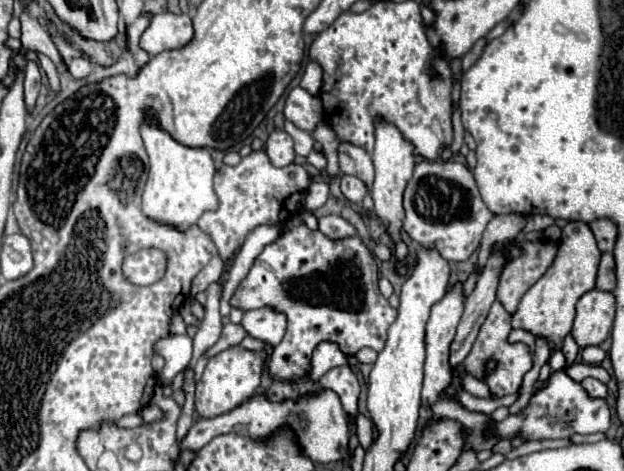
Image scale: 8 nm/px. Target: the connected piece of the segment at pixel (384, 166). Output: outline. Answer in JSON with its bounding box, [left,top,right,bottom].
[372,118,416,262]

